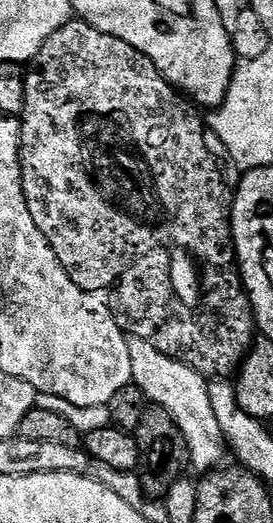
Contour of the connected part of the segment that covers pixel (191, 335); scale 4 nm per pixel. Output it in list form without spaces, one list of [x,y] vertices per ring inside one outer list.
[[[72,18],[65,26],[61,26],[61,30],[57,30],[57,34],[53,34],[53,38],[49,38],[45,42],[45,46],[41,46],[41,50],[26,69],[26,74],[25,110],[21,117],[19,130],[19,165],[23,171],[25,202],[29,206],[29,214],[33,214],[33,222],[37,222],[37,230],[41,230],[41,234],[45,234],[49,246],[53,246],[53,254],[57,254],[57,258],[63,269],[69,274],[69,278],[73,278],[73,282],[77,282],[77,286],[81,286],[83,292],[102,294],[106,299],[109,310],[114,314],[116,320],[119,321],[119,325],[128,336],[145,338],[145,342],[149,342],[149,346],[157,346],[157,350],[161,350],[161,354],[169,354],[169,358],[180,360],[185,366],[197,370],[197,374],[201,374],[204,378],[234,377],[243,365],[243,359],[247,357],[247,351],[250,350],[251,345],[257,339],[257,325],[255,323],[255,312],[251,308],[251,299],[248,298],[243,285],[243,275],[239,272],[239,262],[235,259],[235,239],[231,236],[233,192],[229,185],[224,182],[213,154],[209,154],[209,146],[205,146],[205,125],[203,125],[202,118],[199,117],[201,115],[200,109],[186,95],[181,94],[179,89],[172,86],[159,73],[157,66],[153,66],[151,59],[145,54],[141,54],[141,50],[129,46],[129,42],[121,42],[121,38],[113,38],[113,34],[101,34],[101,30],[97,30],[97,26],[89,26],[78,18]]]

